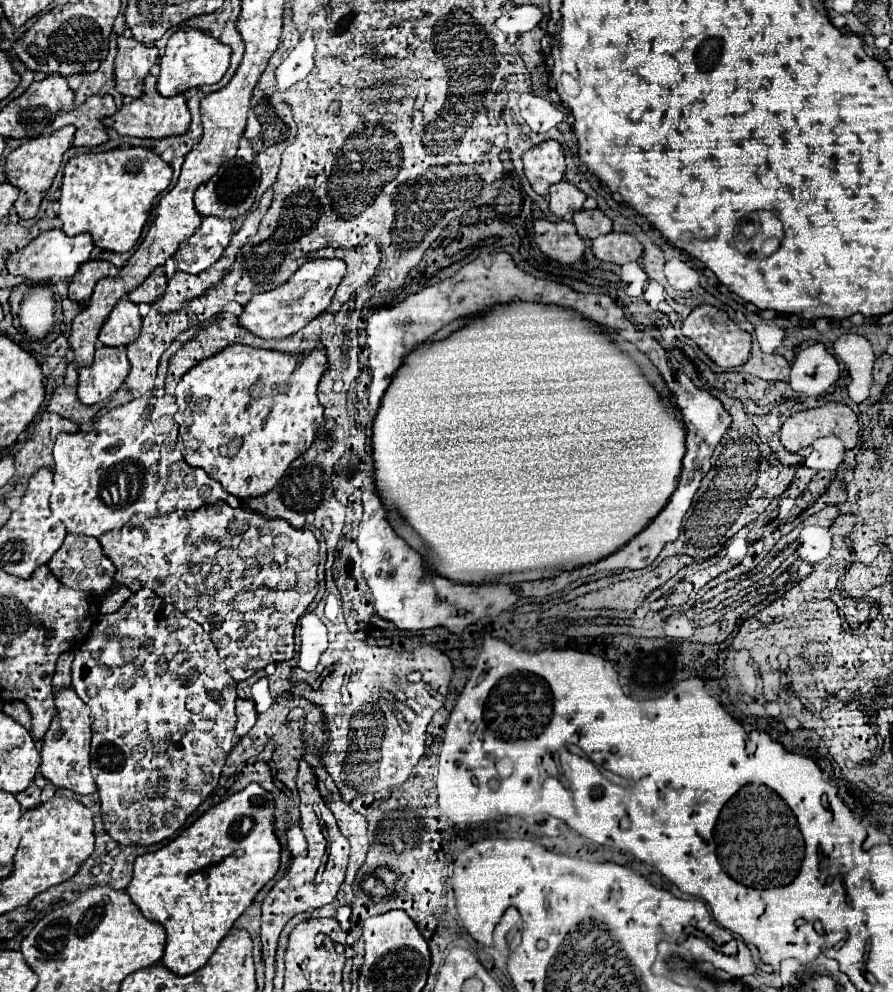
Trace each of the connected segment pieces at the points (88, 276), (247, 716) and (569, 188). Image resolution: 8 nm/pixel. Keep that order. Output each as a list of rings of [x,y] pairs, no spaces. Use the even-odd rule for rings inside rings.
[[[107,260],[85,262],[69,282],[69,298],[79,304],[85,304],[91,298],[95,284],[107,276],[117,276],[117,268],[111,262]]]
[[[237,700],[237,728],[235,728],[235,736],[245,736],[253,724],[257,720],[257,710],[255,710],[255,702],[253,700]]]
[[[561,180],[557,184],[551,186],[551,194],[549,194],[549,210],[557,216],[563,218],[571,212],[577,212],[583,208],[585,202],[585,194],[575,188],[573,184],[569,184],[567,180]]]

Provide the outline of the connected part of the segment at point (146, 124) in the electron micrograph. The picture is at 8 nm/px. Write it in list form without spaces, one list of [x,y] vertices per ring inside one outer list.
[[[155,76],[145,78],[145,92],[141,98],[133,100],[129,106],[119,108],[113,116],[103,118],[103,124],[107,128],[117,130],[121,136],[139,136],[139,138],[165,138],[165,136],[175,136],[175,134],[185,134],[189,124],[191,124],[191,114],[187,108],[187,98],[183,94],[165,98],[157,92],[155,88],[157,80]]]

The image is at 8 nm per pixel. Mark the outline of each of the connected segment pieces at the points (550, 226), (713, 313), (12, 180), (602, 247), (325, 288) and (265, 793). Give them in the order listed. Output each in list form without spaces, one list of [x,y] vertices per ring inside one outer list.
[[[537,220],[533,232],[535,232],[535,242],[545,256],[563,264],[573,264],[583,260],[585,242],[575,232],[573,222]]]
[[[701,304],[697,308],[693,308],[693,312],[683,320],[681,332],[691,338],[717,366],[721,368],[733,368],[739,366],[743,362],[749,360],[749,352],[751,352],[751,334],[741,330],[729,316],[727,312],[709,306],[709,304]]]
[[[65,126],[65,128],[55,130],[53,134],[31,138],[7,156],[5,174],[7,174],[7,182],[19,188],[19,198],[15,200],[15,210],[21,218],[25,218],[25,220],[35,218],[39,204],[41,204],[43,196],[47,194],[47,190],[49,190],[49,186],[51,186],[51,182],[53,182],[53,178],[61,166],[61,156],[71,146],[75,130],[77,130],[75,126]]]
[[[609,232],[607,236],[599,236],[593,240],[593,254],[599,260],[615,262],[619,266],[635,262],[643,256],[643,246],[631,234]]]
[[[309,260],[279,288],[253,296],[245,304],[245,312],[239,316],[239,322],[255,336],[287,338],[307,326],[309,320],[327,310],[337,286],[345,278],[345,272],[347,266],[343,260]]]
[[[251,782],[245,790],[229,796],[227,800],[207,810],[199,820],[195,820],[175,840],[171,840],[157,852],[147,852],[139,856],[135,860],[133,880],[127,886],[127,892],[137,908],[145,914],[145,918],[163,924],[163,928],[167,930],[167,946],[161,964],[169,966],[169,970],[179,976],[187,976],[207,964],[217,944],[231,930],[233,922],[253,902],[257,892],[269,880],[273,880],[279,864],[281,842],[275,832],[275,802],[271,792],[257,782]]]

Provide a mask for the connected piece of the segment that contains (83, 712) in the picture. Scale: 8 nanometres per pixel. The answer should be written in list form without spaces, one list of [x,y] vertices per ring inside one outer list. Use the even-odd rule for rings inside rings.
[[[61,688],[59,692],[55,692],[55,706],[57,706],[57,714],[51,720],[51,726],[41,742],[39,772],[55,786],[67,788],[79,796],[95,794],[97,784],[93,782],[93,774],[89,768],[89,744],[91,744],[93,724],[91,710],[75,694],[73,688]]]

